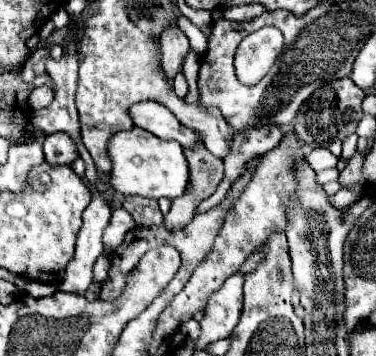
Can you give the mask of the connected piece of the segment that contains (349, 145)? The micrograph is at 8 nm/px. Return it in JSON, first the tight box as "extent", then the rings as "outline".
{"extent":[340,133,358,161],"outline":[[[356,133],[350,135],[350,137],[346,137],[342,141],[342,157],[340,159],[346,159],[348,161],[354,155],[354,151],[356,151],[356,143],[358,143],[358,135]]]}

